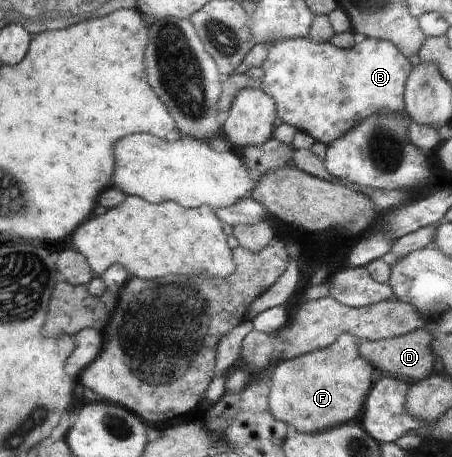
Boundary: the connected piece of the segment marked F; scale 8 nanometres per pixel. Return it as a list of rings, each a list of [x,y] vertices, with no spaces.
[[[342,333],[335,345],[307,353],[307,357],[295,357],[283,361],[272,369],[269,375],[270,392],[268,406],[270,412],[282,422],[293,425],[297,432],[325,432],[335,425],[343,425],[355,419],[363,407],[363,401],[373,387],[373,381],[379,379],[379,373],[361,359],[359,339],[352,333]]]

